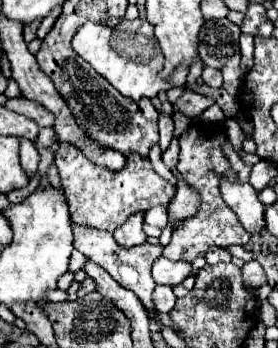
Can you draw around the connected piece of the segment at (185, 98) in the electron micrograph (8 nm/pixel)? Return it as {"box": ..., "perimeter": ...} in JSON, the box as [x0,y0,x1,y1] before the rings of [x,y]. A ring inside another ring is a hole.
{"box":[176,90,216,118],"perimeter":[[[184,90],[184,94],[176,102],[176,108],[184,116],[194,118],[194,116],[202,114],[206,108],[210,108],[212,104],[216,104],[216,102],[210,96],[204,96],[204,94],[198,94],[198,92],[192,92],[192,90]]]}

